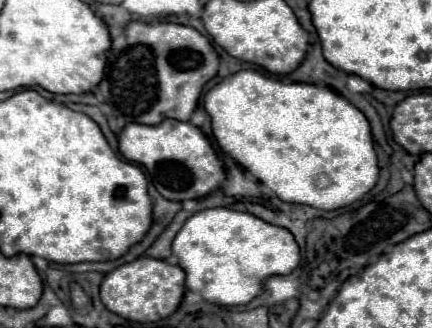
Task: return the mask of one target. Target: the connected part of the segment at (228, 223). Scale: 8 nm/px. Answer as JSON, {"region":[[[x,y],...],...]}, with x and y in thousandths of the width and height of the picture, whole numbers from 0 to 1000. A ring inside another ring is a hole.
{"region":[[[502,631],[442,655],[410,723],[400,771],[433,838],[433,881],[465,893],[498,930],[572,930],[604,893],[609,851],[627,838],[669,838],[692,808],[692,747],[660,692],[637,692],[609,668]]]}

